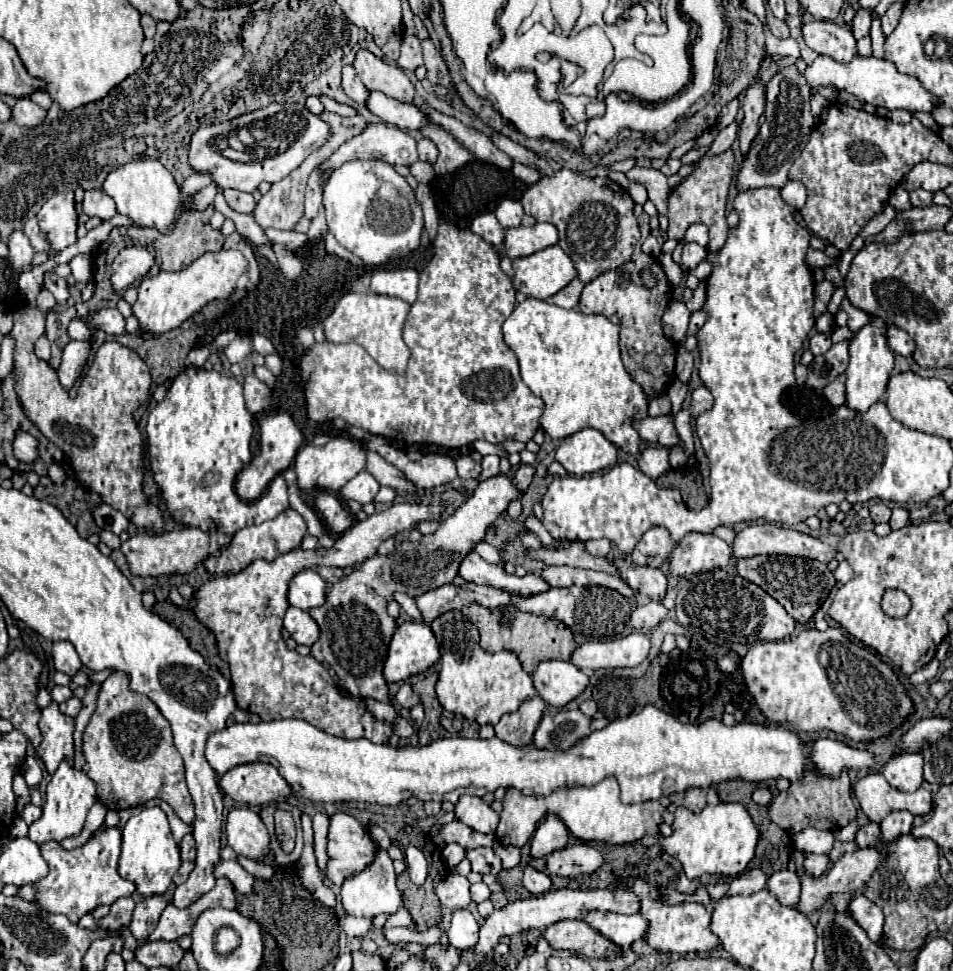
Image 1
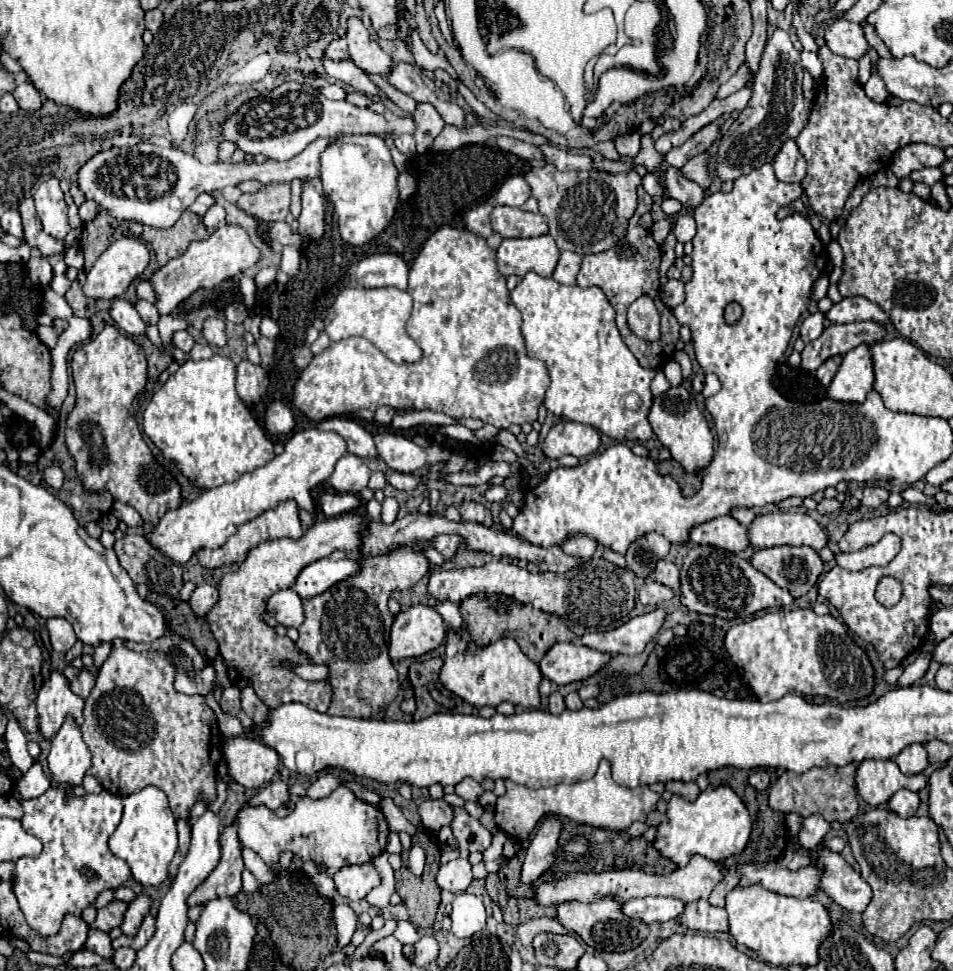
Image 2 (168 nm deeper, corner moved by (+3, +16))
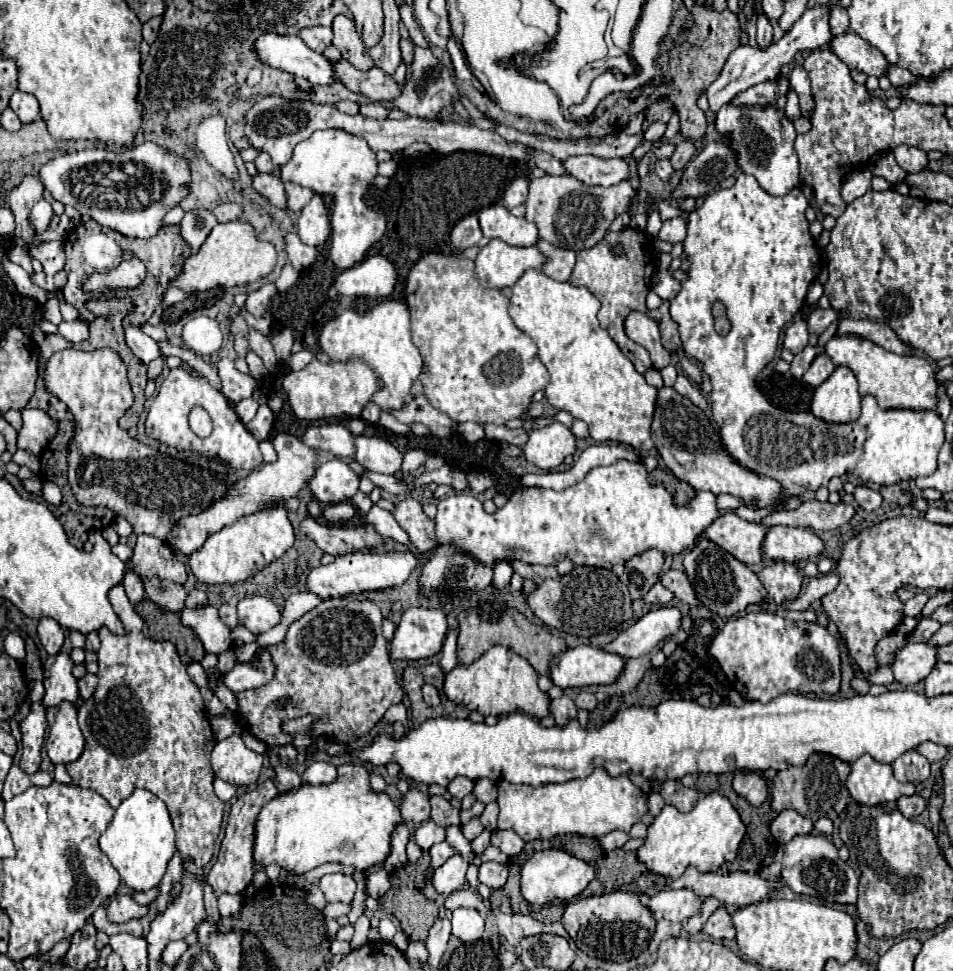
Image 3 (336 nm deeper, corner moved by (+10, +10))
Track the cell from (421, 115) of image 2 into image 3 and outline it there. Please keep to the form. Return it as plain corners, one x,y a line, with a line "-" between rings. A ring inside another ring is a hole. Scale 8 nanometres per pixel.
414,46
414,60
410,64
410,78
400,88
400,96
394,98
394,108
404,110
408,116
418,116
426,120
434,120
438,112
450,104
450,100
458,98
458,88
452,82
448,68
432,54
430,48

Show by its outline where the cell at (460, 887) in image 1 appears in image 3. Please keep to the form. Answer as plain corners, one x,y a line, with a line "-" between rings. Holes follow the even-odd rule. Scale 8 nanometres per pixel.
456,854
448,858
440,868
434,870
434,876
432,876
434,888
444,896
450,896
452,892
462,890
466,884
466,878
464,878
466,868
468,868
468,862
462,856

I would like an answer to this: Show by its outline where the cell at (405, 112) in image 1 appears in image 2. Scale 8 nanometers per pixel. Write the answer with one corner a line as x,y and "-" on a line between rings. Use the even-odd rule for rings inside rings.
323,58
323,66
325,66
325,70
327,70
329,76
347,82
355,90
359,90
359,92
363,92
367,96
373,96
373,98
381,96
379,86
373,84
371,78
361,68
357,68
351,60
347,60
347,62
331,62
331,60

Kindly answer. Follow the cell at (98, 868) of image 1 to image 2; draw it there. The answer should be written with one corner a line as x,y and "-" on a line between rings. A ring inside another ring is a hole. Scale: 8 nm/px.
51,786
43,796
21,802
21,824
27,834
43,842
43,852
39,858
17,860
13,888
29,926
41,936
53,936
59,932
65,914
79,916
101,890
119,888
131,876
127,862
113,856
107,846
109,836
121,822
121,798
107,790
87,794
87,798
71,796
65,802
63,798
65,794

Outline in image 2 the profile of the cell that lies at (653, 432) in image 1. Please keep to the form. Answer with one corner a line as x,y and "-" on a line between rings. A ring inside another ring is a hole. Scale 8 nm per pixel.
685,386
669,388
667,396
653,398
653,406
649,412
649,424
657,434
659,442
671,450
671,456
687,470
697,472
705,468
713,458
713,434
707,426
705,416
701,414
693,394

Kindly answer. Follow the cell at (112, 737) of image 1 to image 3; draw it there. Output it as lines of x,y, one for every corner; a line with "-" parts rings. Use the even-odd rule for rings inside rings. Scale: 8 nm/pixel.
116,584
108,592
108,600
124,624
126,634
116,636
106,626
98,630
102,642
100,650
96,652
100,682
94,696
82,702
78,708
78,724
86,738
86,746
78,760
66,764
66,770
74,786
96,790
108,800
112,808
126,800
136,788
144,788
156,794
168,806
182,864
194,862
196,866
204,868
212,860
224,816
224,802
214,794
212,788
214,774
210,768
210,752
216,740
208,722
208,710
198,686
186,674
186,666
180,662
176,646
172,642
156,642
144,636
144,620
134,612
122,584

